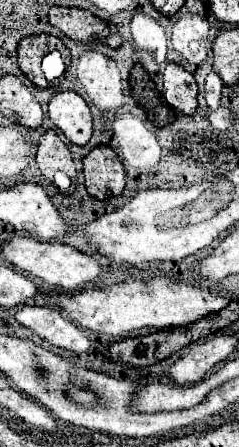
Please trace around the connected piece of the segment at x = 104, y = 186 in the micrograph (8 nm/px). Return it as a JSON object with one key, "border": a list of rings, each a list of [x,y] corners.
{"border":[[[95,147],[83,159],[83,173],[87,193],[95,199],[103,201],[107,197],[121,195],[125,189],[125,169],[111,147]]]}

